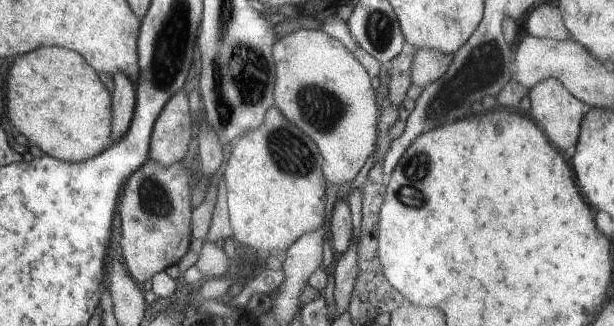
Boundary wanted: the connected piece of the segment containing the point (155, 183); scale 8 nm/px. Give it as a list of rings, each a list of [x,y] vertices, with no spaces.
[[[147,160],[138,169],[135,169],[126,179],[119,199],[119,217],[121,218],[121,256],[127,267],[128,275],[137,285],[151,280],[153,275],[177,264],[182,256],[188,252],[190,242],[190,216],[191,191],[187,183],[189,169],[185,168],[181,161],[168,167],[162,167],[153,161]]]

